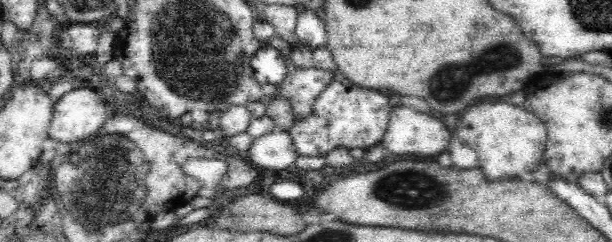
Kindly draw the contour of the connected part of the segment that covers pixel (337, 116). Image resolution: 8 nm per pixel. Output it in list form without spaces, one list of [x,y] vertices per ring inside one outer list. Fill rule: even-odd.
[[[296,43],[288,57],[289,64],[299,69],[317,68],[331,72],[333,76],[329,84],[325,85],[325,89],[315,97],[313,115],[303,121],[297,120],[288,131],[299,156],[321,155],[325,157],[335,147],[345,149],[361,147],[368,151],[373,145],[382,141],[385,129],[387,129],[389,112],[392,109],[387,102],[387,93],[351,84],[338,70],[331,52],[326,47],[311,50],[303,44]]]

